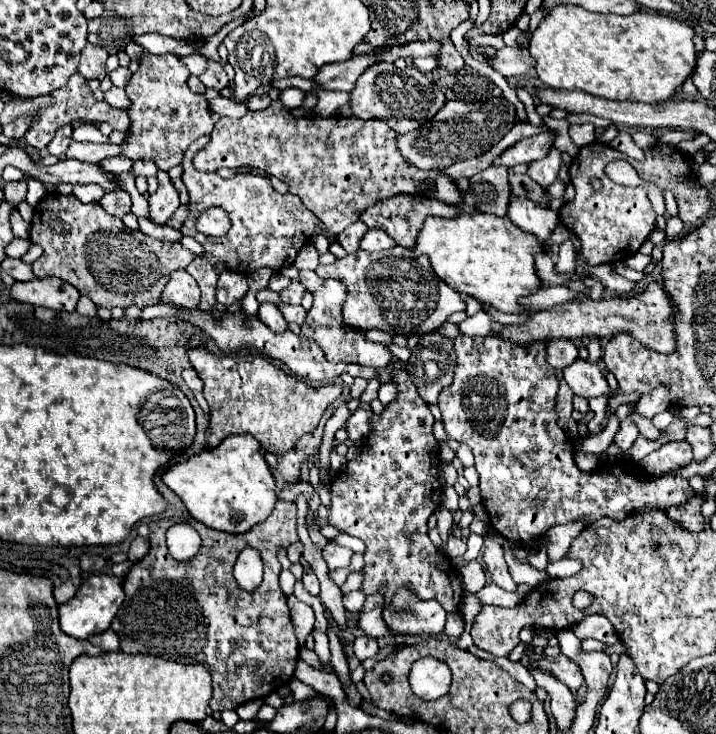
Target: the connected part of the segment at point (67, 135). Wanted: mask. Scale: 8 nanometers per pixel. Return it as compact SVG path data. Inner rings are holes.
M71 126L59 128L57 134L55 134L55 138L53 138L53 140L49 142L49 146L47 146L49 154L53 154L53 156L57 156L57 158L63 158L65 152L67 152L67 148L69 148L69 142L71 142L71 132L73 132Z

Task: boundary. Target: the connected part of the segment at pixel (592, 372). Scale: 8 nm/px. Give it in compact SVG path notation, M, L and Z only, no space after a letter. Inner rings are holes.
M575 360L571 366L567 366L563 370L563 378L571 386L571 390L585 400L611 394L603 372L599 372L597 366L585 360Z

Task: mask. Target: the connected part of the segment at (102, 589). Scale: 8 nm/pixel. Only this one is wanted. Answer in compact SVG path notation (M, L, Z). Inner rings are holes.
M93 574L93 576L89 576L79 586L77 594L69 602L59 604L59 626L71 638L87 640L89 636L101 634L101 632L105 632L111 626L111 620L115 618L121 602L123 602L121 580L115 578L115 576L99 576L99 574Z

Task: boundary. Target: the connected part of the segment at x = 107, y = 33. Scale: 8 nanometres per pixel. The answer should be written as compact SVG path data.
M105 10L99 18L89 20L87 40L105 48L109 54L117 54L119 50L125 50L125 46L133 40L131 22L115 12Z

